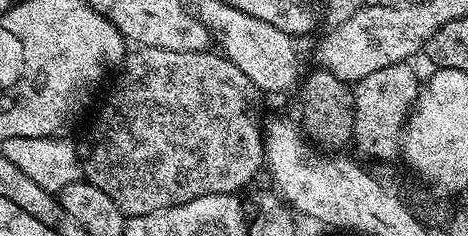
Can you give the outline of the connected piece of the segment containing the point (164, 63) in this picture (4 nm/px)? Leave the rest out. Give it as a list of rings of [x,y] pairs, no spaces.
[[[137,46],[122,60],[112,80],[105,105],[98,110],[80,153],[81,174],[99,186],[126,217],[155,214],[207,194],[240,193],[260,168],[262,171],[265,138],[262,121],[253,113],[253,83],[220,51],[180,52]]]

